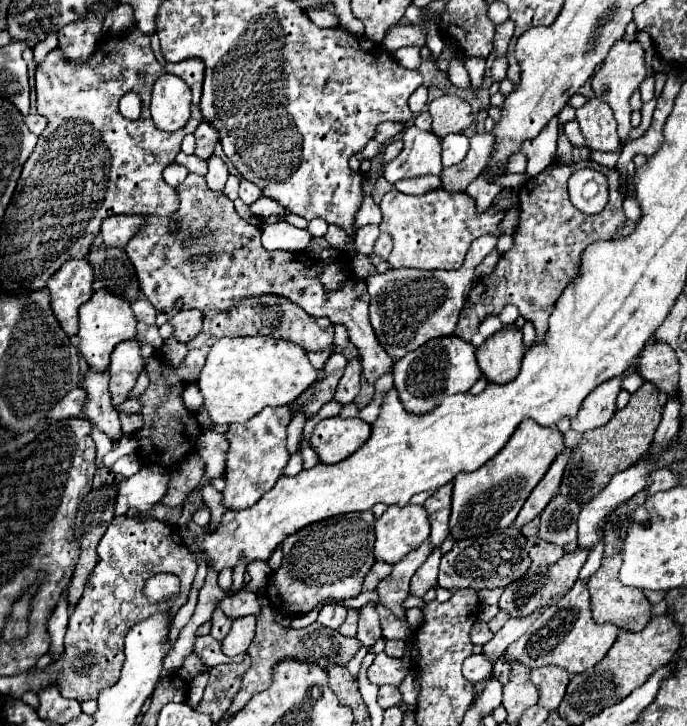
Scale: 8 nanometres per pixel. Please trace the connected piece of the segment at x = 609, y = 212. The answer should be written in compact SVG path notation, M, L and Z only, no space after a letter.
M552 163L546 171L530 177L520 187L520 223L514 231L514 245L500 257L494 271L480 277L476 287L470 291L464 311L460 311L460 321L454 331L456 337L470 341L472 335L478 333L478 325L488 315L500 315L506 305L516 305L520 315L534 325L536 337L544 339L548 331L548 315L564 287L576 279L584 247L592 245L592 241L614 239L620 233L626 223L626 215L622 211L624 195L620 193L620 173L616 169L602 167L600 173L604 173L610 183L610 201L602 213L586 215L572 207L568 197L568 177L574 173L572 169L574 165Z

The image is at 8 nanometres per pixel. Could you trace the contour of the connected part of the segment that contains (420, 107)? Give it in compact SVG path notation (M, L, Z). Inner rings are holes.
M422 85L422 87L418 87L418 89L410 95L410 111L412 111L414 115L418 115L418 113L422 113L422 111L426 109L426 103L428 103L428 89Z

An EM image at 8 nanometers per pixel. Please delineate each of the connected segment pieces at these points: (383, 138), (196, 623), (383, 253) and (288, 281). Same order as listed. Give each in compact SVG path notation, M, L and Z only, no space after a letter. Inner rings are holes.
M382 123L378 129L376 129L376 141L380 141L382 145L388 145L396 135L400 135L404 131L404 123Z
M208 569L208 575L206 575L206 583L200 591L200 597L198 597L198 605L196 605L196 611L192 615L192 619L188 621L188 625L180 631L180 637L184 637L186 641L194 641L196 637L196 629L208 621L216 609L216 603L222 601L226 595L224 591L218 587L218 575L214 569Z
M380 233L378 241L376 241L376 253L382 259L386 259L390 255L390 251L392 251L392 237L388 233Z
M190 173L184 179L184 183L178 187L178 195L180 195L180 209L176 211L176 217L182 217L184 221L180 221L182 231L176 237L170 233L170 219L150 215L150 217L146 217L148 223L144 225L144 229L134 239L130 239L130 243L126 245L126 253L128 253L128 257L136 269L136 275L138 275L140 291L156 307L156 311L166 313L168 317L176 315L176 311L186 311L186 309L200 309L204 313L230 311L232 307L238 307L244 299L272 293L272 295L280 295L284 299L290 299L292 303L302 307L312 317L326 317L334 325L344 325L348 331L350 343L358 349L358 353L362 357L362 373L370 385L374 385L392 367L392 363L394 363L392 357L380 347L380 343L372 331L372 325L368 319L370 297L366 291L366 283L362 279L346 279L346 281L342 281L342 285L338 285L338 289L328 291L320 283L322 267L316 261L304 257L306 253L292 255L288 251L266 251L260 243L260 229L256 225L244 221L236 213L232 201L222 191L208 189L206 179L200 175Z

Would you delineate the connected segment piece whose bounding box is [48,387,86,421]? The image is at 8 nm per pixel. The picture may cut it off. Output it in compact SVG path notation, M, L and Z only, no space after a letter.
M80 387L72 389L64 399L60 399L60 403L56 403L56 407L50 409L48 421L60 421L60 419L76 417L84 409L84 401L86 401L86 391L82 391Z

